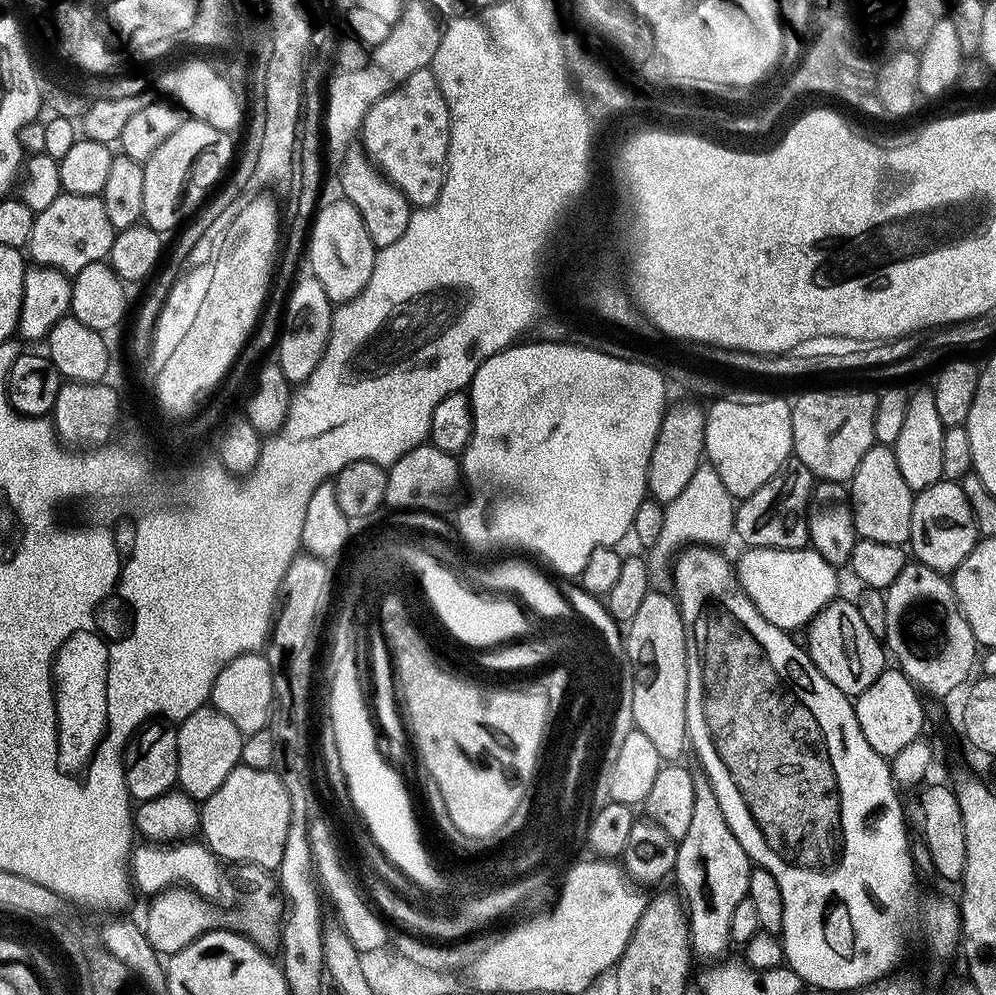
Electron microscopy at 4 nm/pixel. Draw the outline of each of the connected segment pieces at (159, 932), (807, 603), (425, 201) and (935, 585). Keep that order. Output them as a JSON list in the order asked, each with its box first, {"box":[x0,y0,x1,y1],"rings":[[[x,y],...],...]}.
[{"box":[142,866,286,954],"rings":[[[251,866],[243,869],[244,880],[249,888],[244,892],[244,905],[233,912],[219,912],[211,899],[204,899],[187,886],[167,888],[151,897],[148,917],[142,920],[146,938],[159,954],[171,954],[190,946],[202,934],[227,928],[241,932],[265,950],[275,949],[280,943],[281,925],[286,916],[286,901],[278,887],[277,877],[271,871]]]},{"box":[734,546,837,630],"rings":[[[811,546],[806,548],[750,548],[745,547],[740,557],[735,557],[734,567],[736,577],[740,579],[740,585],[745,594],[750,598],[762,614],[774,626],[785,630],[792,628],[803,629],[815,618],[831,600],[837,599],[836,572],[837,569],[822,554],[818,554]]]},{"box":[358,67,448,208],"rings":[[[426,67],[410,74],[406,82],[378,98],[374,106],[370,106],[360,127],[358,140],[365,156],[379,169],[384,179],[404,195],[409,205],[416,208],[427,208],[433,204],[444,185],[444,162],[448,159],[448,121],[446,98],[442,98],[438,78],[434,78],[431,67]]]},{"box":[882,562,978,698],"rings":[[[909,562],[882,593],[886,610],[886,632],[882,640],[887,655],[896,659],[895,667],[930,698],[945,698],[955,688],[963,689],[969,683],[972,667],[975,664],[977,667],[978,645],[970,622],[960,612],[949,577],[925,564]]]}]

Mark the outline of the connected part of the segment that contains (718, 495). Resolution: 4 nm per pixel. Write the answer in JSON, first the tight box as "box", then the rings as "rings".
{"box":[654,466,736,560],"rings":[[[700,466],[696,473],[686,483],[686,488],[672,501],[666,504],[662,534],[658,534],[658,542],[654,546],[654,553],[660,560],[673,555],[677,550],[690,545],[724,546],[734,536],[736,510],[734,498],[729,494],[722,480],[711,466]]]}

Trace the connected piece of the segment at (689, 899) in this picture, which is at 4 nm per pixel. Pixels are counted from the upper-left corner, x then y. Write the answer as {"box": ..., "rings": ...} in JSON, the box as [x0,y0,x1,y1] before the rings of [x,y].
{"box":[674,826,753,957],"rings":[[[717,826],[713,832],[699,832],[693,827],[686,830],[684,839],[679,841],[674,881],[676,880],[675,887],[686,905],[688,935],[697,957],[723,957],[723,952],[730,948],[730,921],[734,918],[738,902],[748,898],[753,867],[738,838],[734,838],[732,831],[726,827]]]}

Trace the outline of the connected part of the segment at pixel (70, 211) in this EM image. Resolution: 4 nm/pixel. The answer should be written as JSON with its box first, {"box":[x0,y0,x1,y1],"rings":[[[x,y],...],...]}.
{"box":[26,192,117,274],"rings":[[[64,192],[54,198],[46,210],[35,213],[26,245],[26,256],[33,265],[75,274],[90,264],[107,261],[116,234],[117,229],[110,226],[106,208],[99,196],[75,196]]]}

